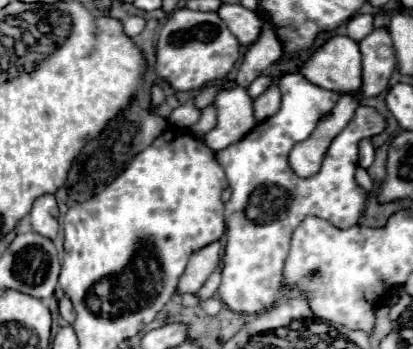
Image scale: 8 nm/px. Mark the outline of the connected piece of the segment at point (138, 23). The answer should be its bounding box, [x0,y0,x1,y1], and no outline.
[124,17,144,37]

